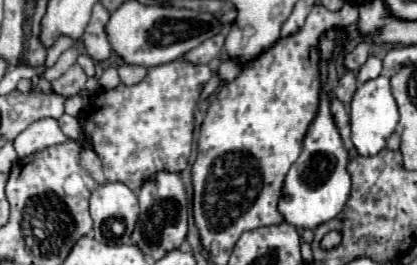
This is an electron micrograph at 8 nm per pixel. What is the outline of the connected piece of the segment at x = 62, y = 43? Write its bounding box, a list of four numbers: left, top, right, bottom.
[45,35,75,67]

